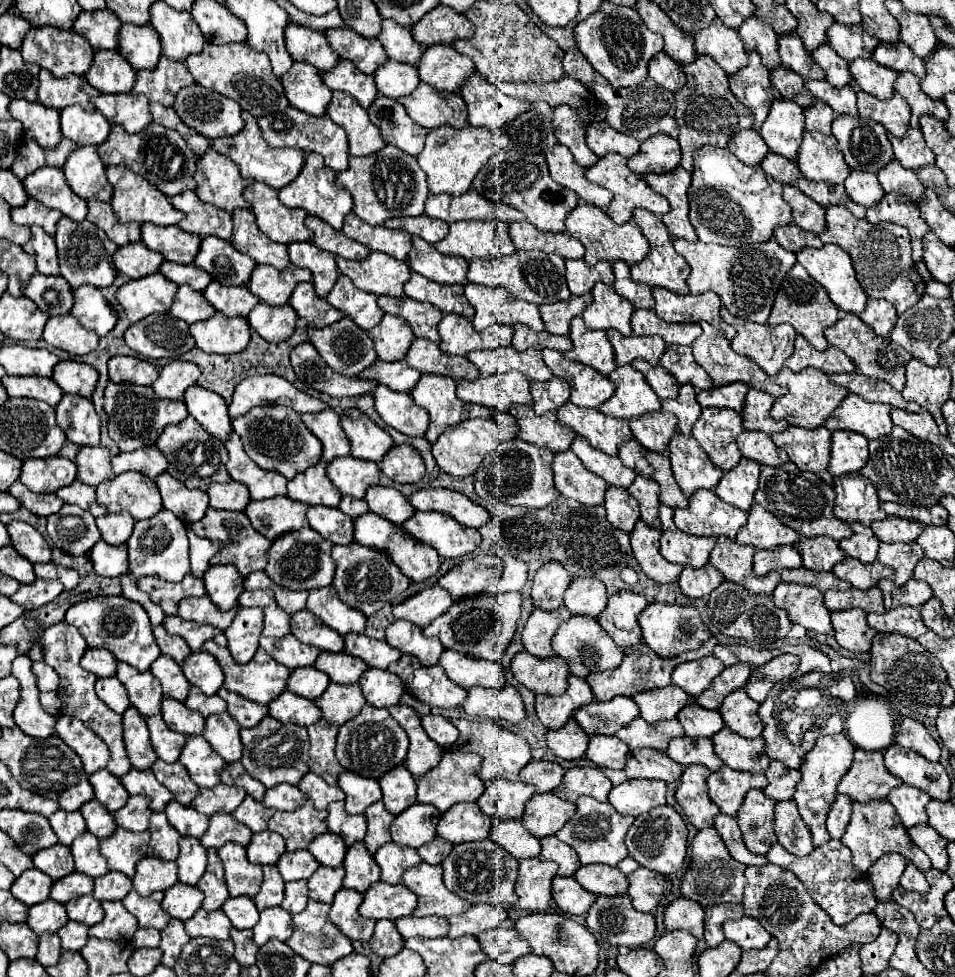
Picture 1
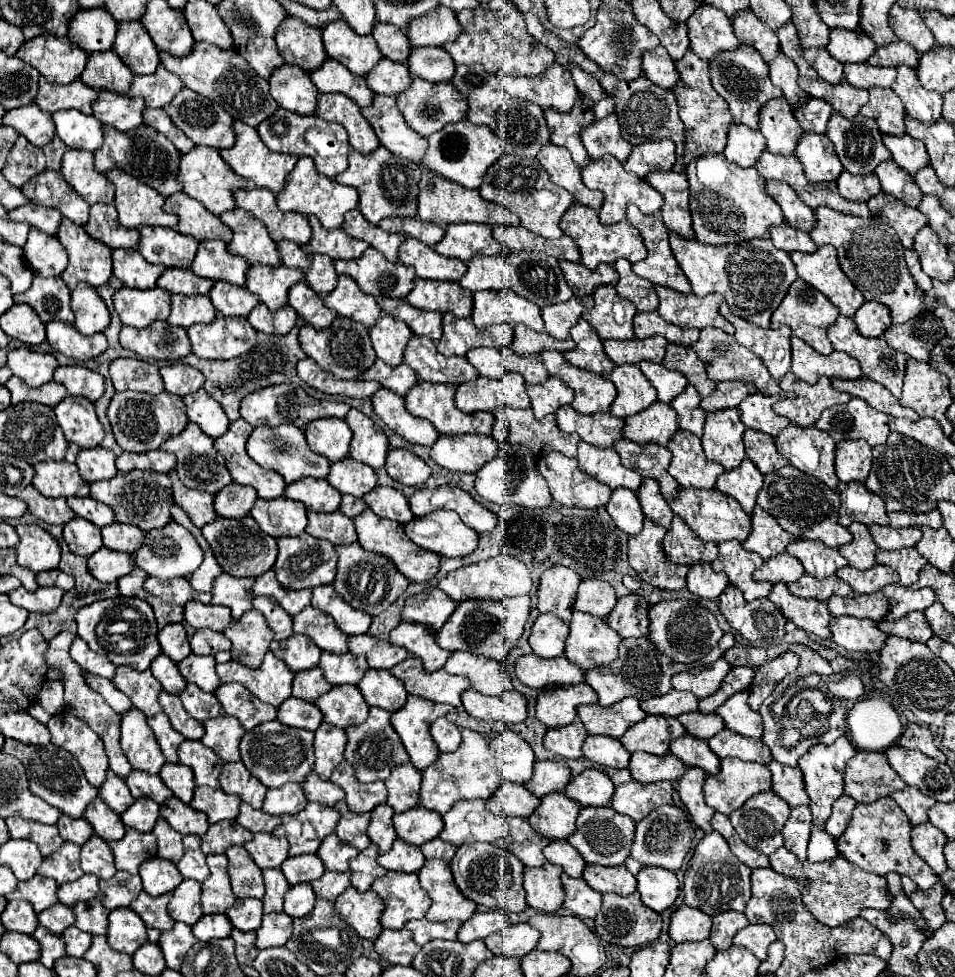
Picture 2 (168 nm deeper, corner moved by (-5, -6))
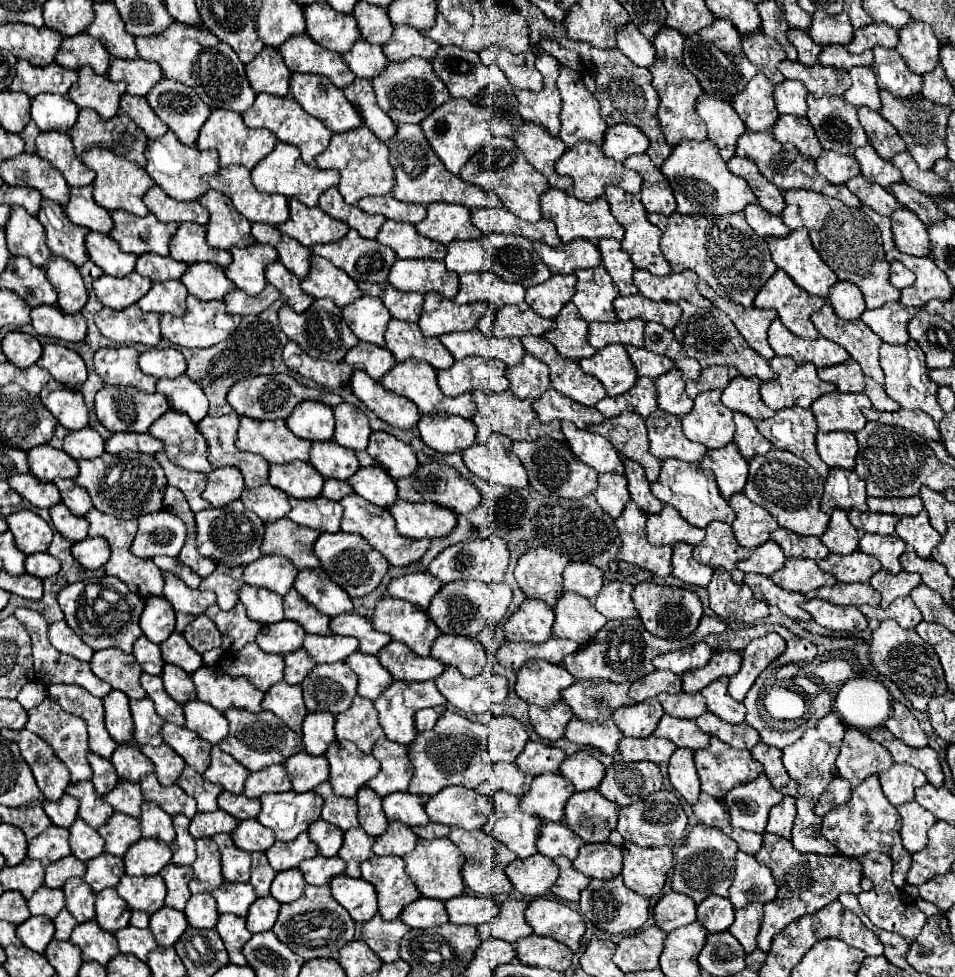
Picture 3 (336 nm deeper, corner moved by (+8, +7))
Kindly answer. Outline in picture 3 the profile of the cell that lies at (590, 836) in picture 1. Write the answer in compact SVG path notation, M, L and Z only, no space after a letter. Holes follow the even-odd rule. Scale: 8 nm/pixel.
M597 790L575 792L565 806L565 824L585 842L605 842L617 826L619 806Z

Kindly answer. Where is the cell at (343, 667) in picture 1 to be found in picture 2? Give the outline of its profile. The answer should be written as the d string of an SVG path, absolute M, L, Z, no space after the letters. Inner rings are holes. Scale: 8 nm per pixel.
M322 653L318 667L332 685L358 685L358 681L368 671L366 659L352 653Z

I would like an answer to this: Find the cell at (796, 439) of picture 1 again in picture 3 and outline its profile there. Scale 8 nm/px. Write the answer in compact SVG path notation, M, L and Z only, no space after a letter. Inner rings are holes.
M799 406L783 408L781 412L775 412L773 418L761 420L757 428L775 448L793 452L811 464L821 478L827 478L829 468L823 464L815 448L817 424L811 410L803 410Z

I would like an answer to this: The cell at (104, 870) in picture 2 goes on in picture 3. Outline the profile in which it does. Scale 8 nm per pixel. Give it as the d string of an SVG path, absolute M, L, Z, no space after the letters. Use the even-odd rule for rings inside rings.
M77 818L73 822L69 832L71 832L71 836L69 836L71 852L79 860L87 862L87 860L91 860L103 852L103 838L99 836L99 832L95 828L87 826L81 818Z

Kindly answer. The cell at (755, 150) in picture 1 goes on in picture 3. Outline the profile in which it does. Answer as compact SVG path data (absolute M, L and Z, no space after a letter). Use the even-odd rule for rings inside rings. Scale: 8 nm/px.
M701 94L697 100L697 114L705 120L709 130L709 140L719 148L723 160L729 160L735 154L737 138L747 130L729 100L713 98Z

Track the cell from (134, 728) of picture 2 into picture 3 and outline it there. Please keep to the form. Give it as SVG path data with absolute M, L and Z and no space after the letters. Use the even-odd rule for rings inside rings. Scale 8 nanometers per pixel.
M111 690L103 698L105 728L117 744L135 744L133 718L129 712L129 698L121 690Z

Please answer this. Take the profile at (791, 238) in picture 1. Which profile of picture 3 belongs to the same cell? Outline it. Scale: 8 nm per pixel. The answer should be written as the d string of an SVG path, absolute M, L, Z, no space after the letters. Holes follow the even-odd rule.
M749 204L745 208L745 218L749 226L759 236L787 236L791 230L783 224L781 216L773 216L767 210L761 210L759 204Z

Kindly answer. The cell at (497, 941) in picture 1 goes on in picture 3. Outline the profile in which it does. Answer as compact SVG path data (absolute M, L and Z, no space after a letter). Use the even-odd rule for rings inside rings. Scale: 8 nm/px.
M507 900L499 906L499 914L481 924L479 936L483 940L489 938L499 938L499 940L507 940L507 942L515 942L519 938L527 938L533 934L533 928L525 922L525 908L527 902L523 900Z

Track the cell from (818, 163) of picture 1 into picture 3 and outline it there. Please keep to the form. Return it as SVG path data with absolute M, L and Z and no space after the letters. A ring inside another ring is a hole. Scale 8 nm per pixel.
M779 116L775 126L773 126L773 136L779 142L789 142L793 146L797 146L797 150L807 156L807 158L817 158L821 154L821 144L809 124L807 118L799 118L799 116Z

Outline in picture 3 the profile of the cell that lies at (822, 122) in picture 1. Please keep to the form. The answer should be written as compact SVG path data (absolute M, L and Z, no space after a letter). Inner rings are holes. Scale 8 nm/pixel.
M785 80L775 86L773 98L775 106L781 114L795 114L795 116L805 116L807 114L807 90L801 82L797 80Z

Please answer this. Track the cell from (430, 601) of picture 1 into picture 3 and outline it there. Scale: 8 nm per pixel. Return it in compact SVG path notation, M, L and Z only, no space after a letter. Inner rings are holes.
M413 572L413 574L393 578L387 586L387 592L393 598L407 600L415 606L427 608L431 598L439 592L441 586L443 586L443 582L437 580L435 576L431 576L429 572Z

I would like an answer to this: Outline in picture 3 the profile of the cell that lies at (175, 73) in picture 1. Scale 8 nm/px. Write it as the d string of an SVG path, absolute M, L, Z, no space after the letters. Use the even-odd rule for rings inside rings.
M113 58L107 70L107 78L113 82L125 80L127 92L131 96L145 96L163 78L163 74L155 62L145 62L141 58Z

